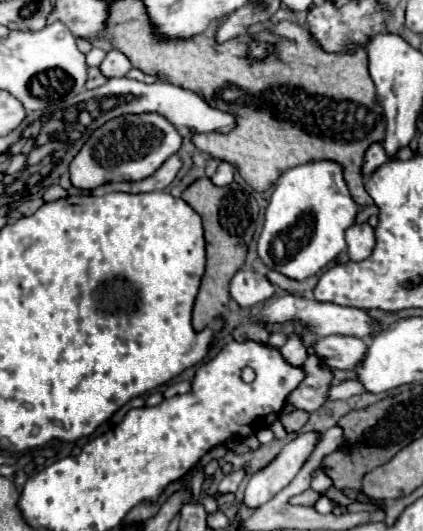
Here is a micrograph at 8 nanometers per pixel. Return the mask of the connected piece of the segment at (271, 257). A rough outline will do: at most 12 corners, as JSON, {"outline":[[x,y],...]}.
{"outline":[[336,162],[290,168],[270,196],[258,258],[306,280],[354,224]]}

